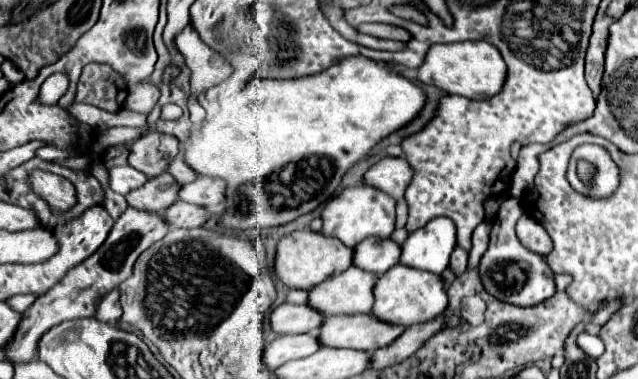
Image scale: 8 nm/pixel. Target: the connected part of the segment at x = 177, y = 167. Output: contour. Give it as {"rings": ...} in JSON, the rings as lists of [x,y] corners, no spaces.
{"rings":[[[178,156],[176,160],[172,160],[172,164],[170,164],[168,170],[172,170],[172,174],[174,174],[182,184],[198,178],[198,174],[192,172],[192,168],[190,168],[190,166],[184,162],[184,158],[180,158],[180,156]]]}

